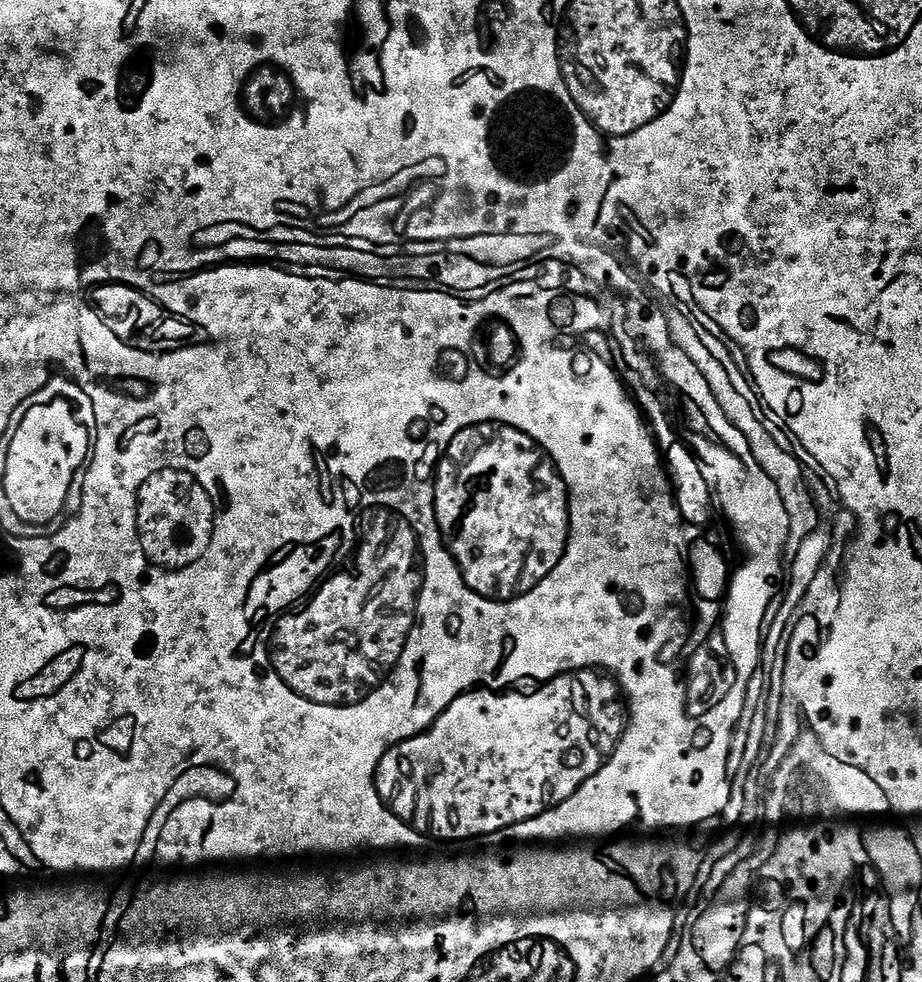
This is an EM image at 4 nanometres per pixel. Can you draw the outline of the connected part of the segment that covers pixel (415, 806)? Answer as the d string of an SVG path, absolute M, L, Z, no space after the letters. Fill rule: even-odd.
M582 668L579 672L564 672L561 676L551 677L547 682L541 684L544 685L537 692L530 693L529 696L524 692L512 692L516 690L463 692L457 700L450 702L450 706L433 722L427 732L421 732L419 736L412 736L390 748L376 768L376 789L383 798L384 805L399 820L409 821L412 827L417 832L421 832L425 838L432 838L432 836L492 838L503 833L505 828L513 828L514 825L547 812L549 808L570 798L570 794L577 792L582 786L582 782L586 782L586 778L594 775L616 748L616 743L619 742L620 735L624 733L626 727L626 700L620 691L620 685L611 675L591 668Z

